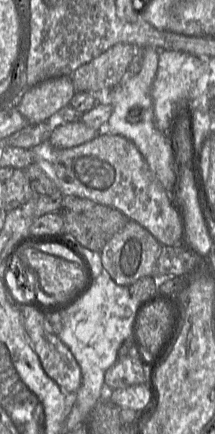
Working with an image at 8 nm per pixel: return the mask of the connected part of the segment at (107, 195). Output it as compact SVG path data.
M100 131L92 140L71 148L56 148L44 141L30 150L33 162L43 167L62 195L87 198L115 208L146 228L162 246L178 245L180 221L172 189L168 193L163 188L132 141Z

